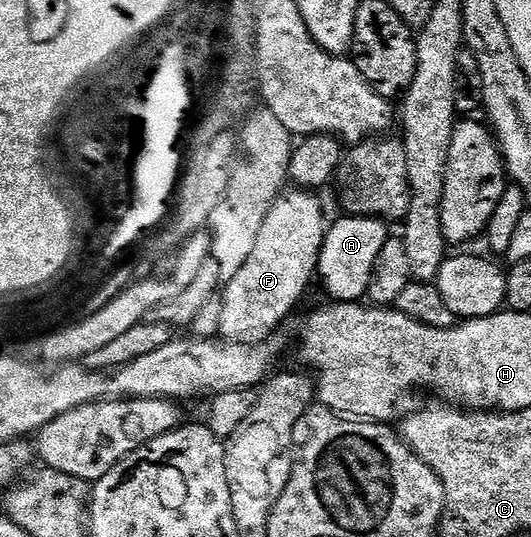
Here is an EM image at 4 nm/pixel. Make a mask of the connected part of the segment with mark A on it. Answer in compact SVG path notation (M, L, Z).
M348 215L324 232L324 244L320 250L318 279L337 303L355 303L368 294L370 277L374 273L374 261L382 253L382 245L390 237L389 224L383 219L364 219L361 215Z

